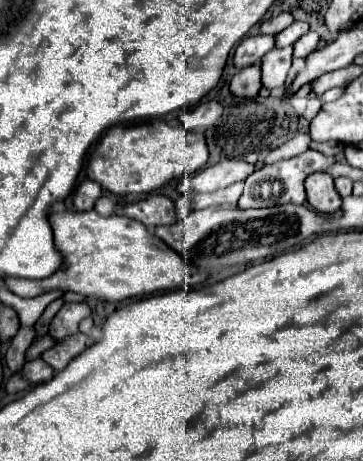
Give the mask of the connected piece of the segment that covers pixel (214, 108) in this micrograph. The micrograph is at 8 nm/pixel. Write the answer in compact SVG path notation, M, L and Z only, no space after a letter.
M205 101L205 103L199 103L197 107L189 109L189 111L183 111L179 115L179 119L187 129L211 127L221 117L221 113L223 113L223 107L217 101Z

